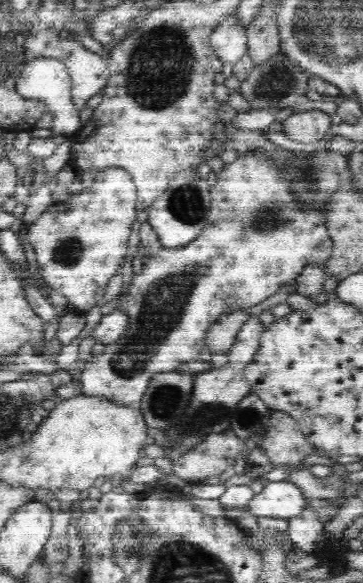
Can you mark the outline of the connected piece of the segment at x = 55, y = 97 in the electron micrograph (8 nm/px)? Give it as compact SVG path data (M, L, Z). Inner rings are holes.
M36 58L23 68L21 76L17 78L17 92L21 97L34 97L44 100L53 110L55 117L52 123L52 132L69 138L81 128L80 112L72 102L72 80L66 65L54 58Z

